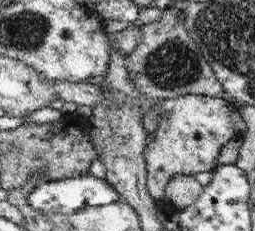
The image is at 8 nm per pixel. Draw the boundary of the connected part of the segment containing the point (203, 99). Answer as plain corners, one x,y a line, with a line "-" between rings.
186,95
171,100
170,110
161,118
152,142
144,150
147,190
153,200
164,201
166,185
178,174
195,176
216,170
216,160
226,142
236,134
231,114
232,103
224,96

